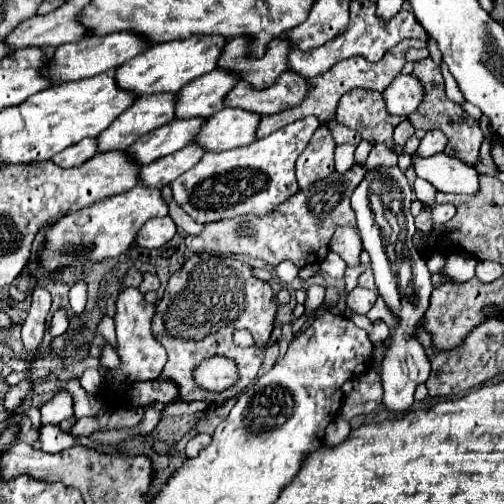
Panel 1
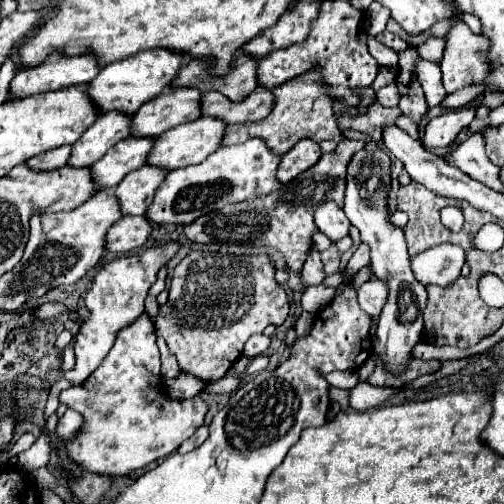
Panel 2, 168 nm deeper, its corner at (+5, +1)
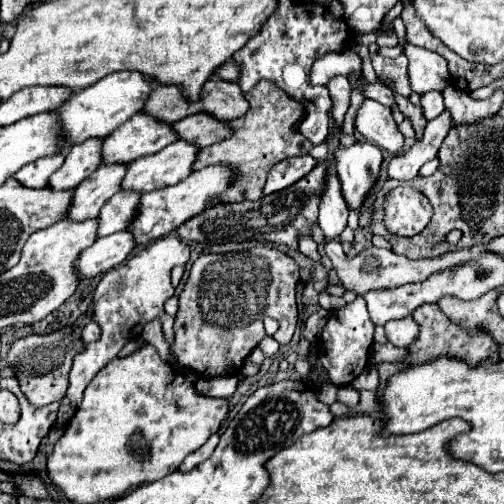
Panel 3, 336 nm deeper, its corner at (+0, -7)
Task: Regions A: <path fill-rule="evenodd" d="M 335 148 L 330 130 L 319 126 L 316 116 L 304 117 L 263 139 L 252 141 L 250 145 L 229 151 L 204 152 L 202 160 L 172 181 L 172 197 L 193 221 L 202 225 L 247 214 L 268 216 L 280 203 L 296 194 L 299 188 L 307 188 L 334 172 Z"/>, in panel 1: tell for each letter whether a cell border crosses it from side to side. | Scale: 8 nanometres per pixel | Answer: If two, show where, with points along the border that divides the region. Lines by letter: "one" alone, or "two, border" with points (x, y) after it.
A: two, border (318, 125), (294, 163), (294, 176), (299, 187)

